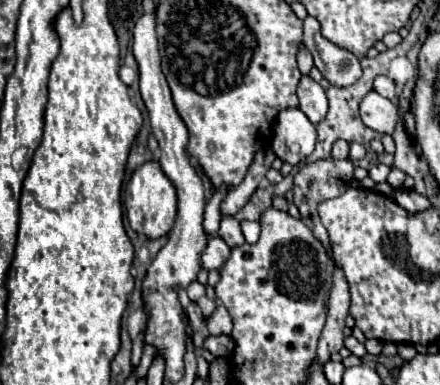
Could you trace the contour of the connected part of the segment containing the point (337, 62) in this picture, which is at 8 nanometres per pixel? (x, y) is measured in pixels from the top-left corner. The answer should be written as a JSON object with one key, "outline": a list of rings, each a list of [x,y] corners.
{"outline":[[[312,16],[304,20],[302,44],[312,54],[316,68],[332,86],[350,86],[362,76],[360,60],[348,50],[338,48],[320,34],[320,22]]]}

